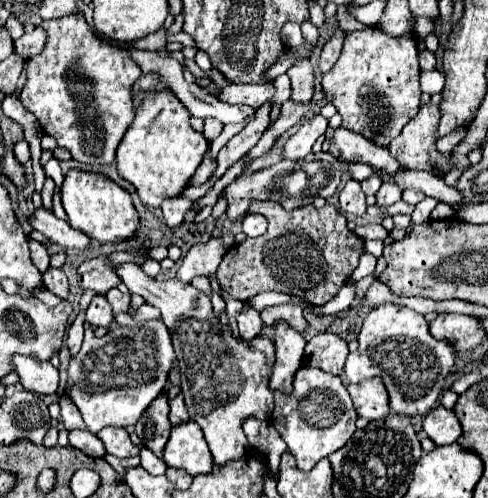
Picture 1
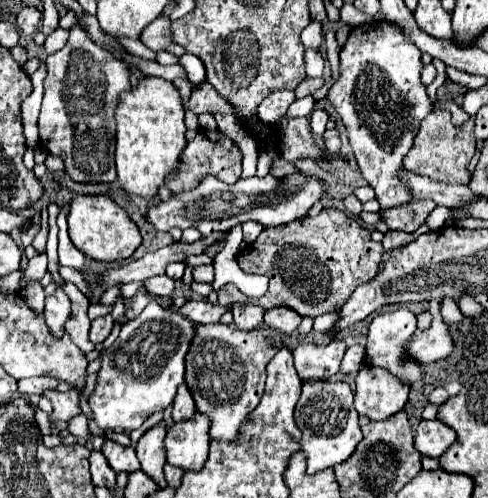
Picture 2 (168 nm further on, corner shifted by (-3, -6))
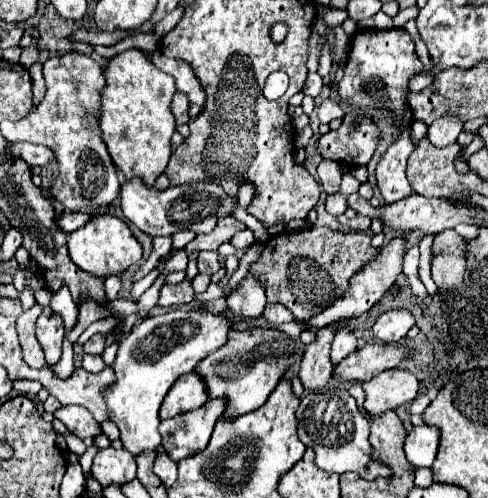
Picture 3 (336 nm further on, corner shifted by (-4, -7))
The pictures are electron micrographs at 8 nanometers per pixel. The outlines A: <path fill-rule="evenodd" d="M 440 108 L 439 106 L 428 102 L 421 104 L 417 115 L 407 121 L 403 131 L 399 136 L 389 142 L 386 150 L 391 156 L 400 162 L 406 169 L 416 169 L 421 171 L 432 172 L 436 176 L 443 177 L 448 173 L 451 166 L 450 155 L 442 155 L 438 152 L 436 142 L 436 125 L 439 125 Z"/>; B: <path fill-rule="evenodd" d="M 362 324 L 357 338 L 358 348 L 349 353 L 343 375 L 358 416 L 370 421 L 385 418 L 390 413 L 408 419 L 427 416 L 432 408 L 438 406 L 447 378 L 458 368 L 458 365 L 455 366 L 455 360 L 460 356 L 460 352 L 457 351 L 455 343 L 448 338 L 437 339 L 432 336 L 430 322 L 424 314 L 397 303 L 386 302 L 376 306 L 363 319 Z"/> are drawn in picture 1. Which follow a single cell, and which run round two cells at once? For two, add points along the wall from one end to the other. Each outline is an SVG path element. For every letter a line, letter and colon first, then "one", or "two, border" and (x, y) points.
A: one
B: two, border (346, 384), (377, 377), (386, 390), (390, 412)

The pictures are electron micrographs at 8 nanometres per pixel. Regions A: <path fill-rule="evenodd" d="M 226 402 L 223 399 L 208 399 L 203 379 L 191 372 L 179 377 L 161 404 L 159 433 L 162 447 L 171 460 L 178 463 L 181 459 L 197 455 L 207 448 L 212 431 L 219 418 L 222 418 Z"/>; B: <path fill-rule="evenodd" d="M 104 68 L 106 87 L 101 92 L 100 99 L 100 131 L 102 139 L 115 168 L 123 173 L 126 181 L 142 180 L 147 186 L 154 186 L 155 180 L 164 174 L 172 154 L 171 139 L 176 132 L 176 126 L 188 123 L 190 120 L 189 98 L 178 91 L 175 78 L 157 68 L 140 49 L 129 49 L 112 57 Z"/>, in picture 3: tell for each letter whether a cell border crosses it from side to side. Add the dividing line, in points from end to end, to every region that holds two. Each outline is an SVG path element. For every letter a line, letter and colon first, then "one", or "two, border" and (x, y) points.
A: two, border (208, 399), (197, 408), (180, 412), (161, 420)
B: two, border (177, 89), (170, 103), (176, 125)

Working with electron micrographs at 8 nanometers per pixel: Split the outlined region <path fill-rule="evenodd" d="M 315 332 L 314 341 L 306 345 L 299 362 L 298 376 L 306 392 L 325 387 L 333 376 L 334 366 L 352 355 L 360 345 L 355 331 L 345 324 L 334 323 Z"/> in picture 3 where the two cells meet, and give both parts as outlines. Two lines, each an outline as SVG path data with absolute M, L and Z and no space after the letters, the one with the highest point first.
M340 324L322 327L316 330L311 344L306 345L305 354L299 362L298 376L306 392L318 391L329 383L334 366L330 360L330 345Z
M345 324L339 326L330 345L330 360L333 366L342 363L343 359L358 350L360 341L356 338L354 330Z

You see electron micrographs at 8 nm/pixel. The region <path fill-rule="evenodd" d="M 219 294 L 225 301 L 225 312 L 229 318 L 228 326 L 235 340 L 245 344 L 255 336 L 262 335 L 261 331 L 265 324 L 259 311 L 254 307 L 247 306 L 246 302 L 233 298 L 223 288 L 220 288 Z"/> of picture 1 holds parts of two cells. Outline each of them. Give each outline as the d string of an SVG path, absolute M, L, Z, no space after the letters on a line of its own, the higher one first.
M220 288L220 293L222 296L222 299L224 299L226 307L225 312L229 318L229 329L231 330L232 336L237 340L238 342L244 342L244 344L247 342L243 339L241 339L241 334L239 334L239 327L237 324L236 316L241 312L241 310L247 306L246 302L242 300L237 300L237 298L233 298L226 290L223 290L223 288Z
M244 307L236 317L241 339L248 342L255 338L255 336L262 335L261 331L265 324L260 316L260 312L254 307Z

